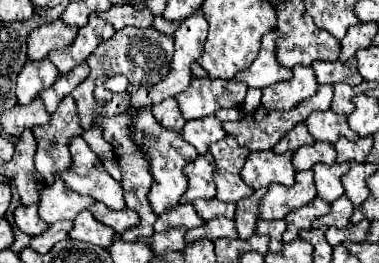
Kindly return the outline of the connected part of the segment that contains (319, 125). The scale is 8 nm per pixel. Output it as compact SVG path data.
M331 109L329 111L323 111L323 113L321 111L311 113L305 123L307 123L309 133L317 141L335 143L339 137L347 137L351 141L359 139L359 135L355 131L351 131L351 127L347 125L347 115L337 115Z

